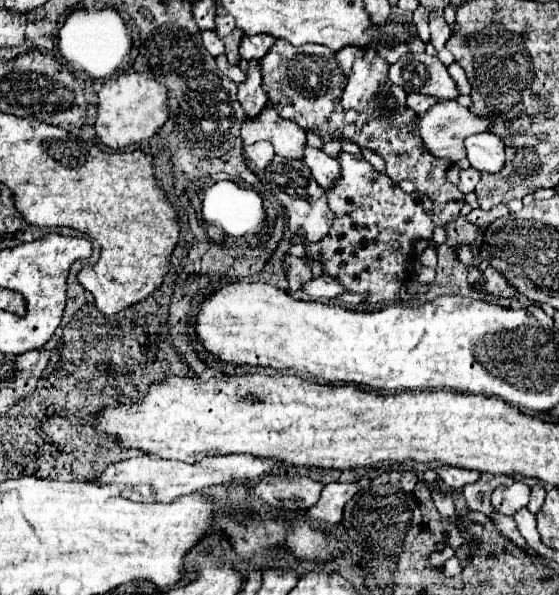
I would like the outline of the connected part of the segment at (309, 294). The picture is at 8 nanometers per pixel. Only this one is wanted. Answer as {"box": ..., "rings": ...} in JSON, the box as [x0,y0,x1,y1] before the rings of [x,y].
{"box":[301,274,345,300],"rings":[[[321,274],[321,276],[317,276],[317,278],[311,278],[311,280],[303,282],[303,286],[301,286],[301,294],[303,294],[305,298],[309,298],[309,300],[335,298],[335,296],[341,294],[341,292],[345,292],[343,286],[341,286],[335,278],[327,276],[327,274]]]}

